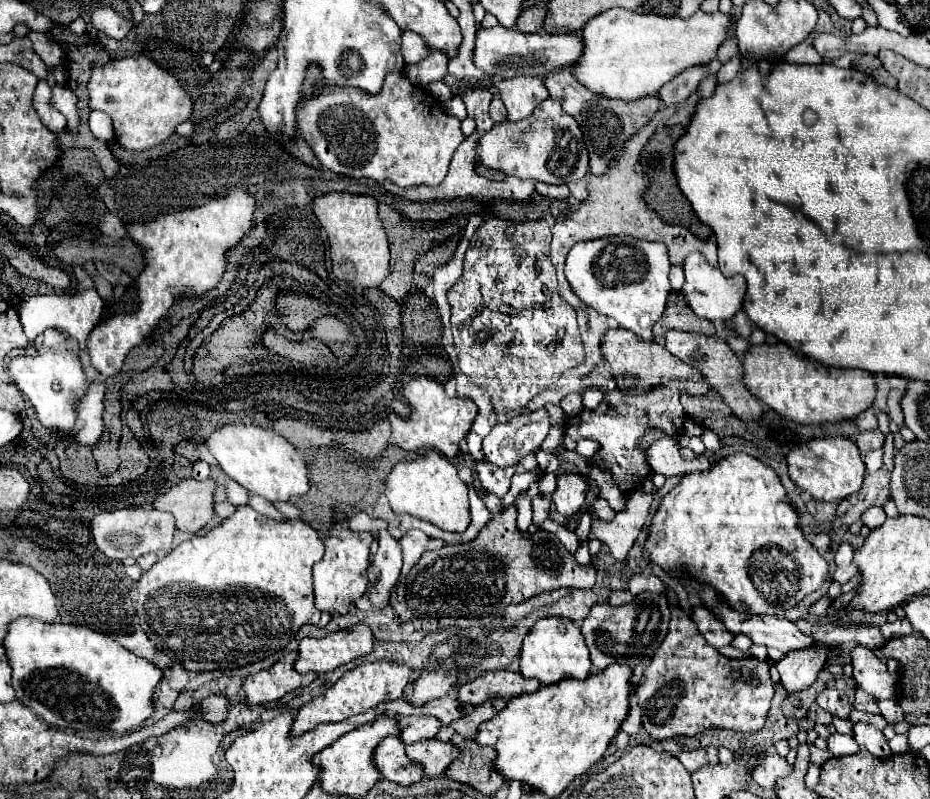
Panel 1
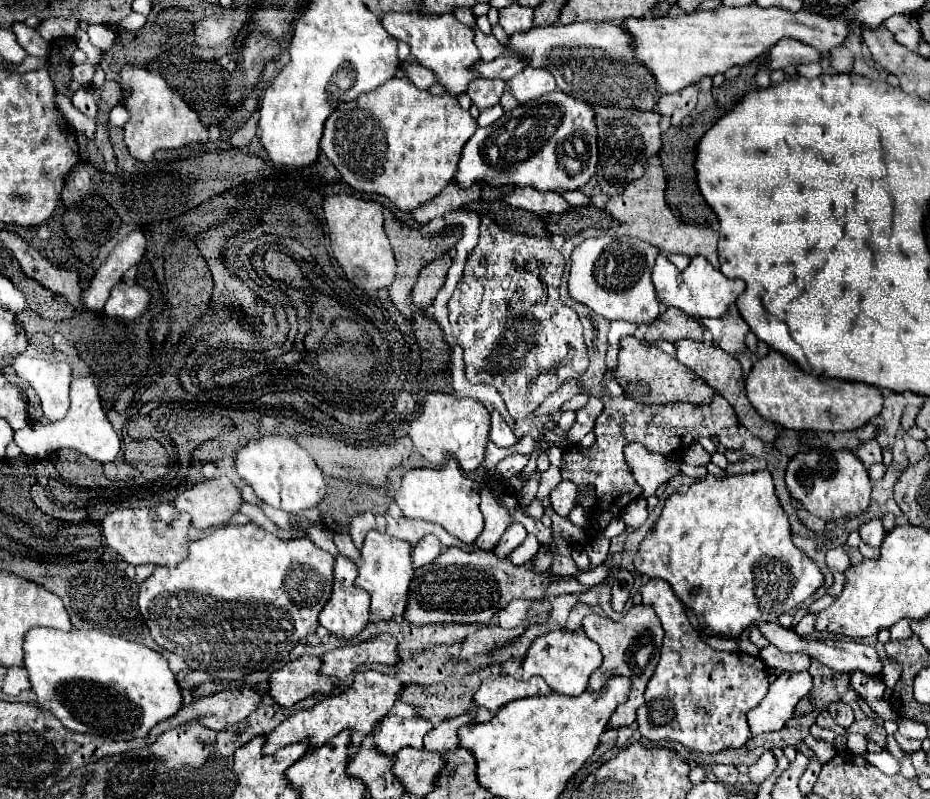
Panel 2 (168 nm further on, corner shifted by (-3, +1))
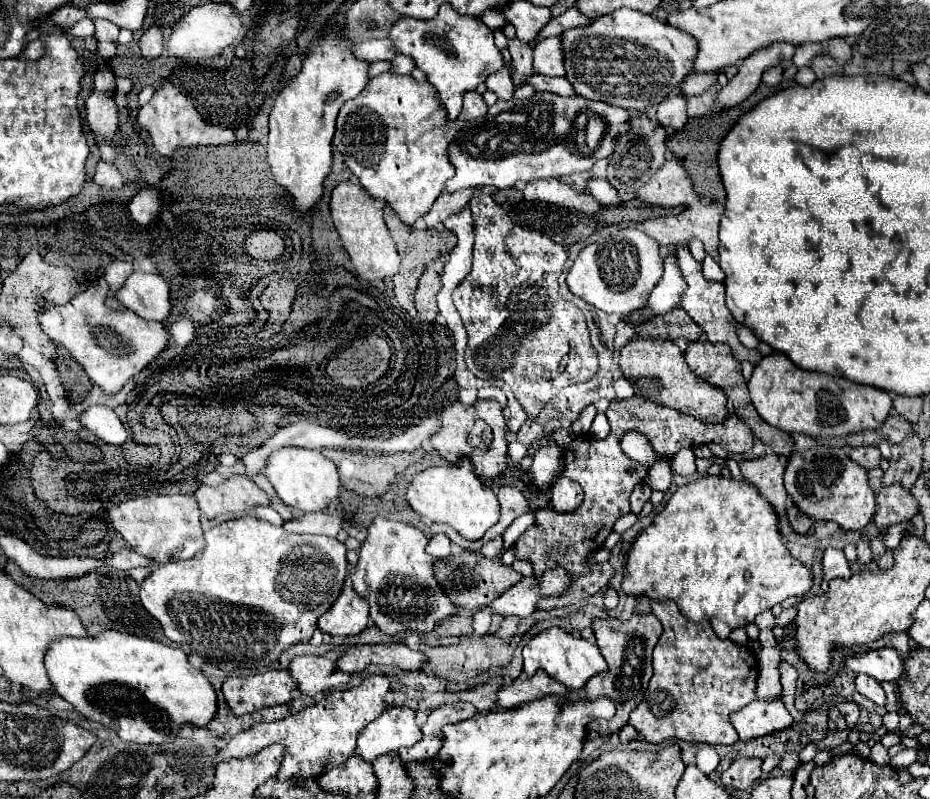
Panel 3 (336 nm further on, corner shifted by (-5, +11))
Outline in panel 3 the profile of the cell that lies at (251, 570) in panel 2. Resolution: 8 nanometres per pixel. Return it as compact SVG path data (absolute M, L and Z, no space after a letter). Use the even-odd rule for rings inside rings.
M241 517L241 519L231 519L231 521L225 521L217 527L213 527L211 531L205 533L205 541L207 541L207 547L203 553L199 553L195 559L191 561L173 561L173 563L165 563L165 565L159 565L155 567L149 577L143 581L141 585L141 591L139 591L139 597L141 597L141 603L143 607L161 623L165 635L175 641L175 643L183 643L183 645L197 645L197 655L201 655L205 661L207 659L219 659L221 655L221 649L225 651L223 655L231 657L231 669L229 671L235 671L235 669L245 669L245 667L253 667L253 669L261 669L261 667L267 667L271 665L273 661L277 661L277 657L281 655L281 651L293 643L299 643L299 641L309 641L313 631L317 629L317 619L337 601L339 593L341 593L341 587L343 587L343 581L349 573L347 565L347 557L345 557L345 545L333 537L327 537L327 535L299 535L299 533L287 533L283 527L275 527L263 519L257 519L257 517Z

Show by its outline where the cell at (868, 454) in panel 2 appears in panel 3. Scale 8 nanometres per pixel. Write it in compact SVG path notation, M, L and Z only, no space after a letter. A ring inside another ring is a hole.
M855 447L849 457L851 457L851 461L855 461L857 465L861 465L867 471L873 467L879 467L879 461L881 461L877 447Z

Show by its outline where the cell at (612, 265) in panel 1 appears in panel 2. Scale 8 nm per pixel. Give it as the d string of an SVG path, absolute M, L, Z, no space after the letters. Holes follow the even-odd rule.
M627 235L585 239L571 253L569 293L575 301L587 305L609 321L621 319L627 323L635 323L637 327L651 325L661 313L657 289L651 281L651 269L659 253L659 247L653 247L645 241L639 241L637 237Z

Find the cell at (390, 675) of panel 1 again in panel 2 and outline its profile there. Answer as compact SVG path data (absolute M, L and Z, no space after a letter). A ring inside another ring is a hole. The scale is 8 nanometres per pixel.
M359 671L359 673L355 673L355 679L353 679L353 683L351 683L351 687L347 691L343 691L339 695L325 697L315 707L311 707L307 711L297 711L291 717L287 717L281 725L277 725L267 735L267 741L263 745L263 753L271 755L279 747L299 743L303 739L309 739L309 743L313 747L319 747L319 745L327 743L329 739L333 739L343 729L353 731L353 743L355 743L355 747L359 747L359 743L367 735L371 735L373 723L379 721L381 717L385 717L387 711L395 705L395 701L399 699L401 689L403 689L403 683L399 679L395 679L395 677L389 677L389 675L379 673L379 671Z

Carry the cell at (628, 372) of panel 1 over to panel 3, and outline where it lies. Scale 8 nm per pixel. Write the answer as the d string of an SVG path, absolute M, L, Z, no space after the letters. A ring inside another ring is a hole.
M633 339L619 353L619 365L625 379L635 383L635 393L647 397L659 405L673 407L679 413L687 413L703 423L723 423L729 417L727 397L723 389L709 385L697 377L685 363L681 349L673 341L661 339Z

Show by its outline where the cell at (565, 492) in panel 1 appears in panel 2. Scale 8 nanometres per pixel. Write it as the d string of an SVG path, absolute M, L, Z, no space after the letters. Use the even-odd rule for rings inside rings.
M561 481L549 495L551 499L551 507L561 515L567 517L575 507L577 507L577 497L579 497L579 489L575 483L571 481Z

